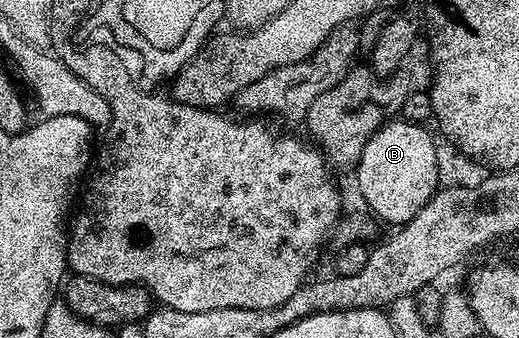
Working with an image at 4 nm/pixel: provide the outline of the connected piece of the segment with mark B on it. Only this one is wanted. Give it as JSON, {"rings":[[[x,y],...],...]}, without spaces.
{"rings":[[[403,117],[393,118],[385,122],[366,141],[362,149],[362,157],[356,162],[356,187],[364,198],[364,203],[373,211],[377,220],[391,225],[409,223],[430,201],[441,186],[438,173],[437,140],[432,139],[427,126],[410,123]]]}

